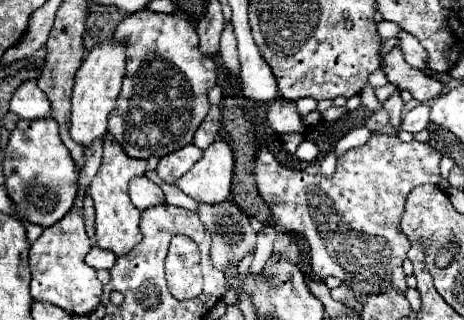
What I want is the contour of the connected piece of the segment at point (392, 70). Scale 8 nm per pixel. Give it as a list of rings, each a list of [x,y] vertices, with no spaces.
[[[394,46],[388,54],[382,56],[382,70],[384,70],[388,82],[396,84],[400,90],[410,90],[418,102],[426,102],[426,100],[434,98],[436,94],[440,94],[440,90],[442,90],[442,84],[436,78],[432,78],[420,70],[414,70],[404,60],[404,54],[398,46]]]

